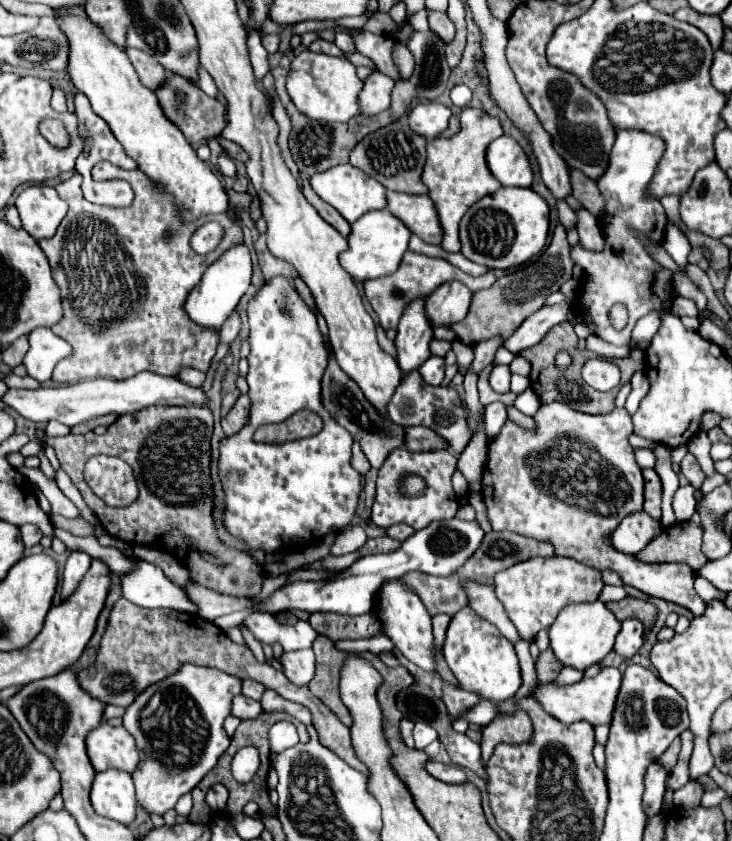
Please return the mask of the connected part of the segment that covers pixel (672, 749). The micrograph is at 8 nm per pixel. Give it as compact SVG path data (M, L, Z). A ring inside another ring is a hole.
M681 738L673 740L673 744L661 754L659 764L663 764L667 770L671 770L671 768L677 764L677 754L679 754L679 750L681 750Z

